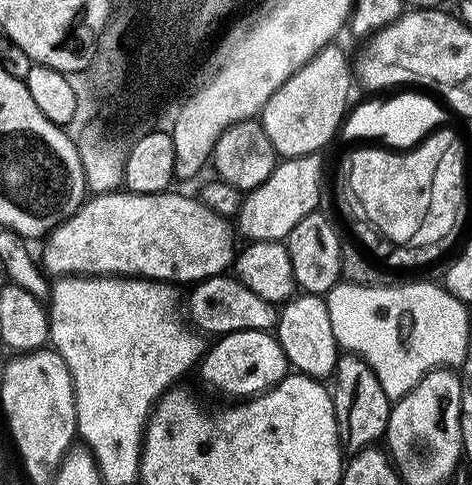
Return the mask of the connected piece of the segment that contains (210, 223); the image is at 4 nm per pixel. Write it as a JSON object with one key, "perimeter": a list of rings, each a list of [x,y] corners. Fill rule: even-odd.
{"perimeter":[[[119,190],[116,192],[104,192],[94,194],[83,203],[82,207],[77,208],[67,220],[54,227],[53,232],[45,237],[46,244],[40,251],[40,263],[51,277],[61,278],[63,276],[84,276],[93,274],[96,276],[133,276],[144,280],[161,280],[163,282],[173,282],[175,285],[193,286],[199,280],[207,280],[213,276],[221,276],[231,271],[236,255],[236,247],[234,248],[234,240],[236,241],[236,228],[227,217],[216,214],[208,205],[203,204],[201,199],[185,196],[182,192],[174,192],[175,190],[167,190],[157,192],[156,194],[136,194],[135,192],[127,192]]]}

